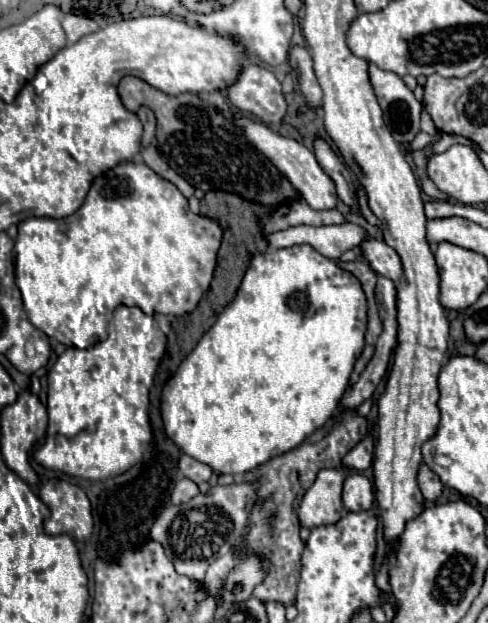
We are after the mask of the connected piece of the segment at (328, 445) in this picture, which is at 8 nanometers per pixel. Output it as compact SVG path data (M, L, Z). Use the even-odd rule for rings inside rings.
M349 413L329 437L317 439L317 441L305 441L297 449L273 457L271 461L259 465L255 471L249 471L243 475L243 481L247 483L259 483L257 489L257 501L249 513L247 527L249 533L245 541L237 547L237 551L247 553L247 555L259 555L269 561L267 575L253 589L253 597L259 601L277 601L283 605L291 605L295 601L297 593L297 583L299 583L299 571L301 571L301 551L303 551L303 541L299 537L299 521L297 521L297 505L301 503L303 493L313 485L317 473L323 467L339 467L341 459L345 457L347 451L351 451L363 437L367 435L367 421L359 413Z

